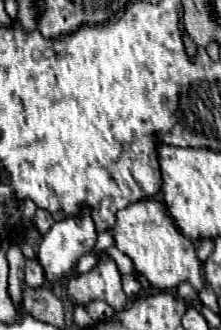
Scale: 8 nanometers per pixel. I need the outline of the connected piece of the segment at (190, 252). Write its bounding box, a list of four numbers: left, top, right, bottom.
[113,200,205,292]

